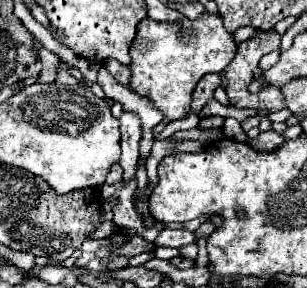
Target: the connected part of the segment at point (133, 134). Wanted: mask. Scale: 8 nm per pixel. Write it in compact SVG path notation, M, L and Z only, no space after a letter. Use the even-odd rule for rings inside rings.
M123 113L121 119L121 159L123 167L123 183L135 179L137 173L137 157L139 157L139 141L141 141L141 123L133 113Z

